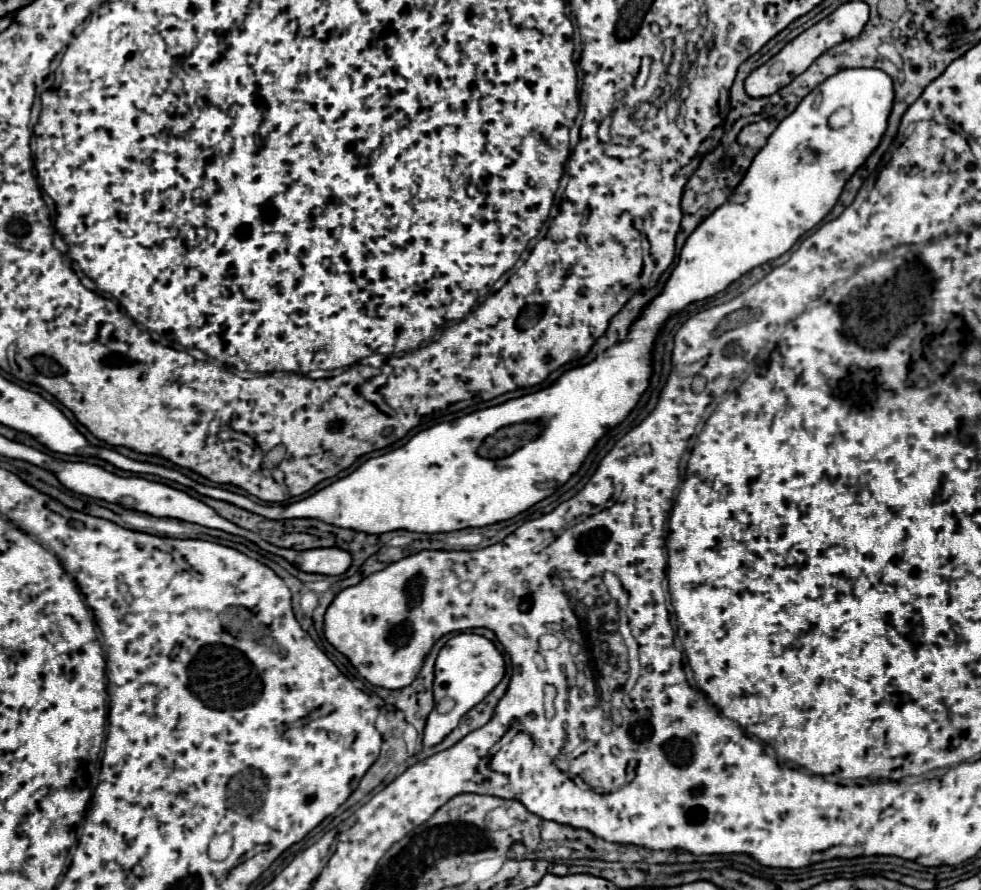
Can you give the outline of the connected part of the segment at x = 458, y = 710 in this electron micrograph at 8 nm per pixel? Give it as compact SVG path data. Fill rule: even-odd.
M457 634L453 636L439 652L437 662L435 662L435 682L433 682L433 695L435 704L439 704L441 700L449 698L455 702L455 706L441 714L441 712L431 712L427 718L427 726L425 726L425 736L423 736L423 744L425 746L435 746L439 744L453 728L457 728L459 720L473 708L477 706L503 678L505 674L505 662L503 656L499 654L499 650L495 648L495 644L483 636L477 634Z

